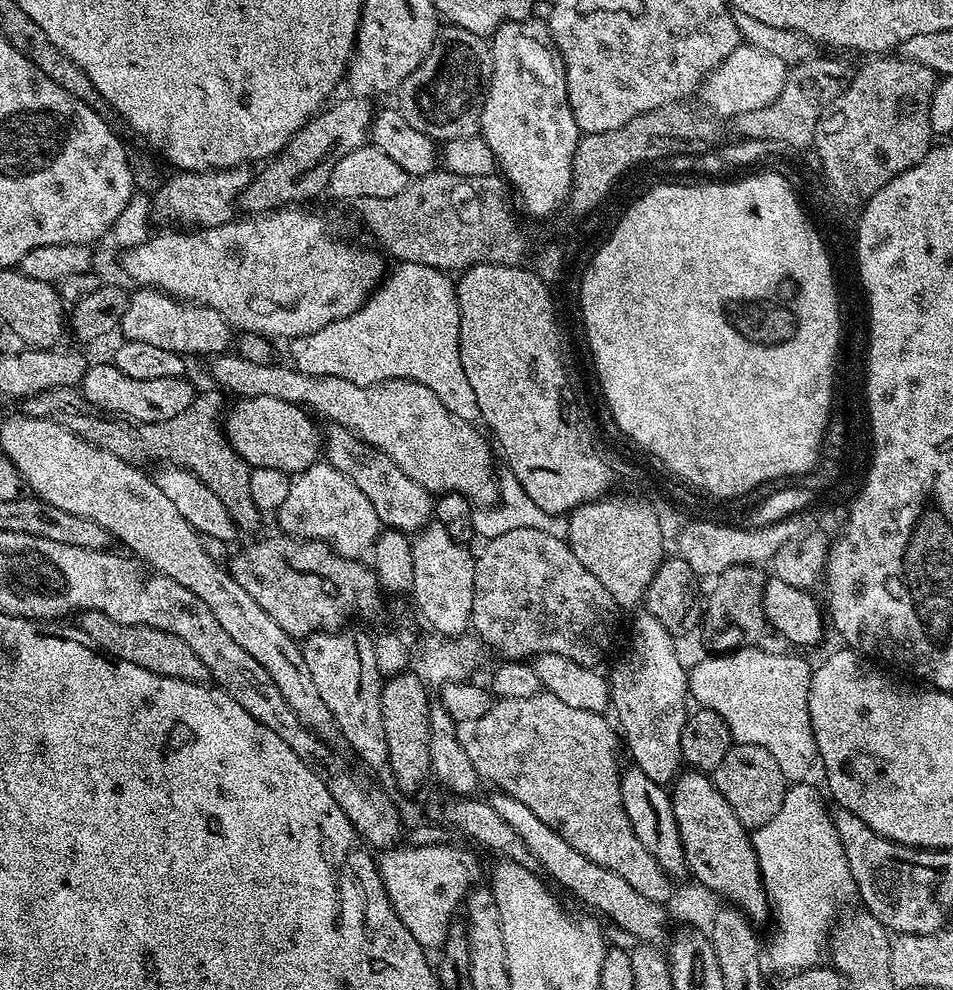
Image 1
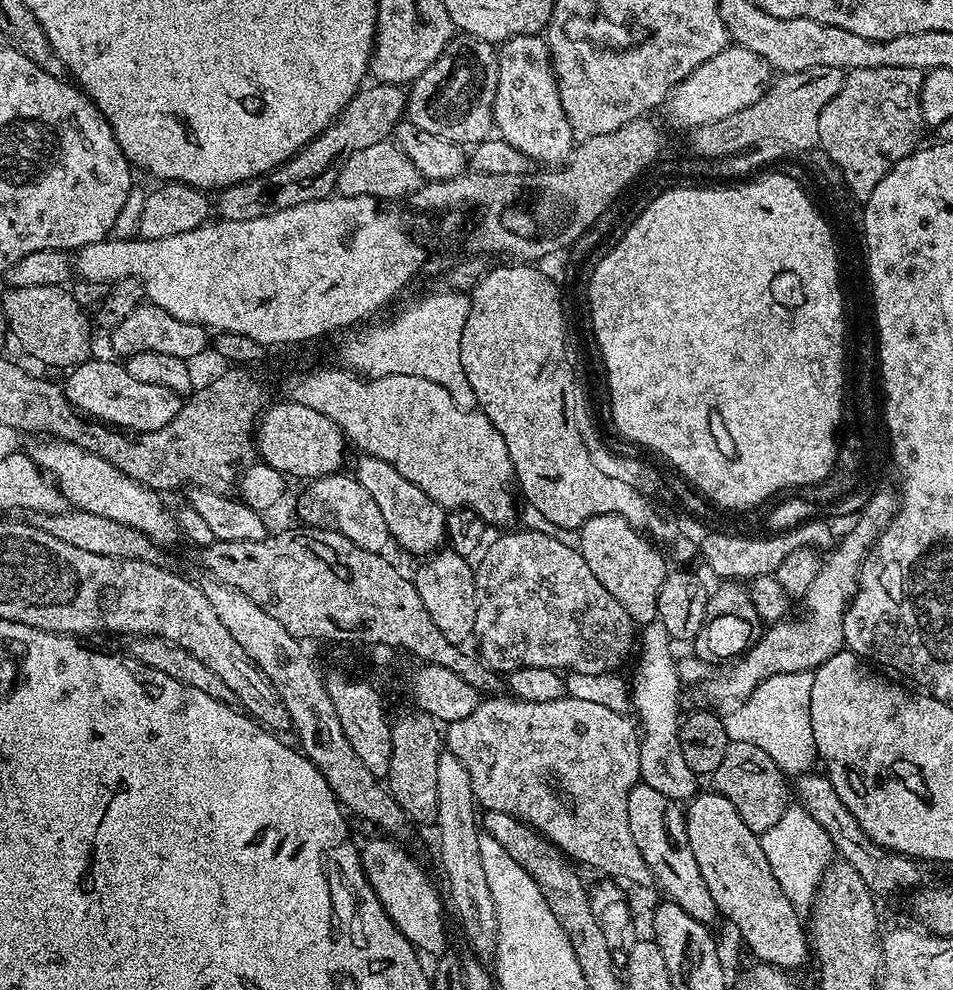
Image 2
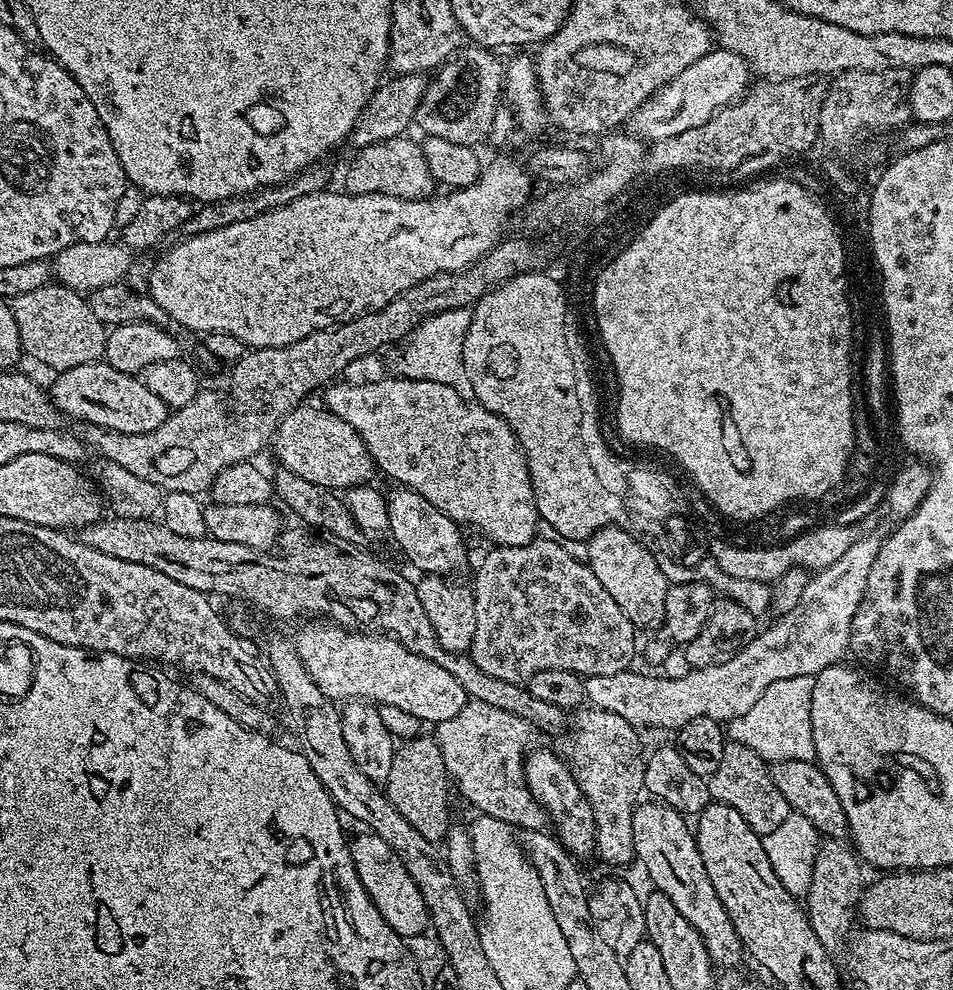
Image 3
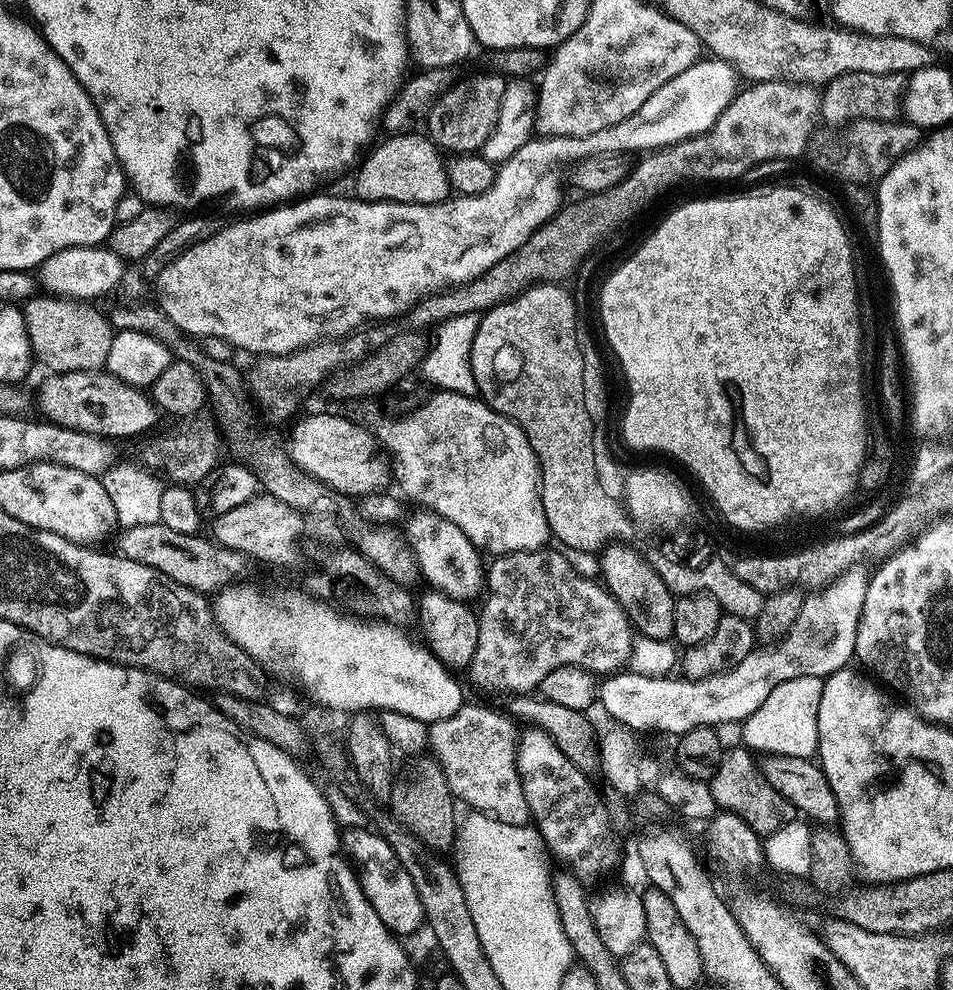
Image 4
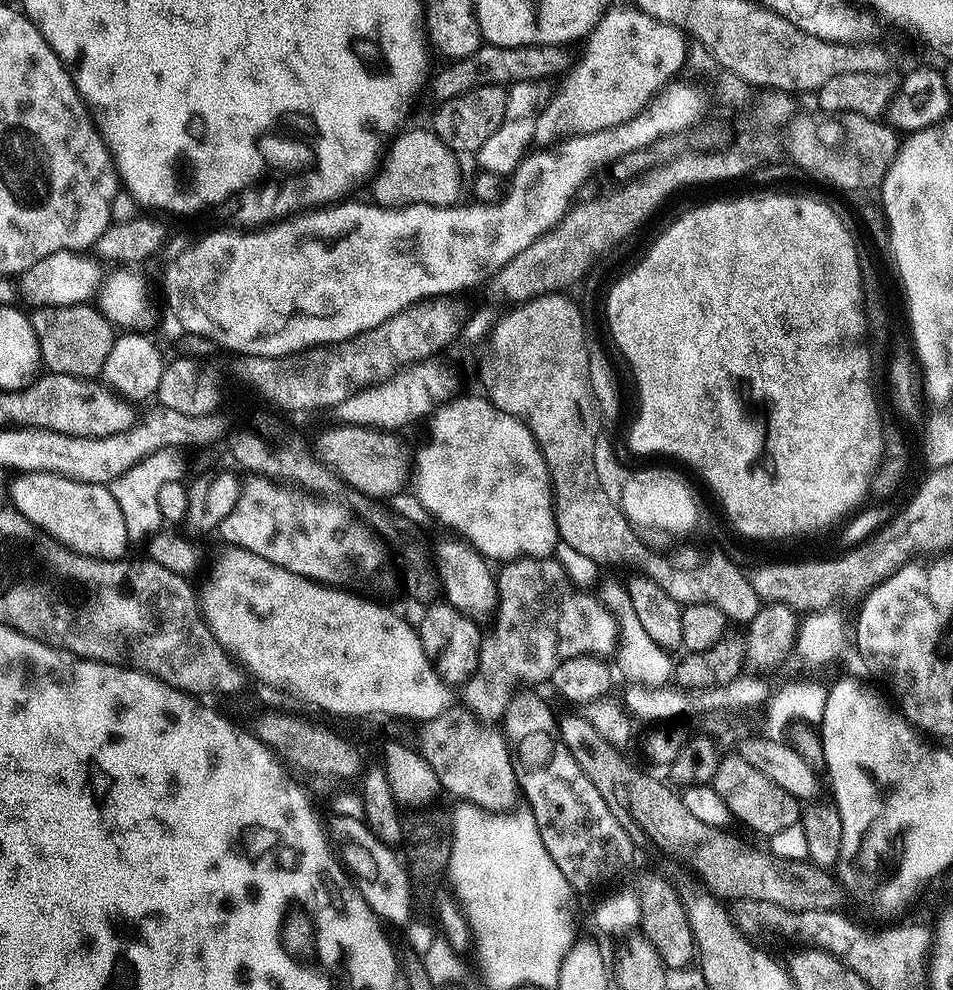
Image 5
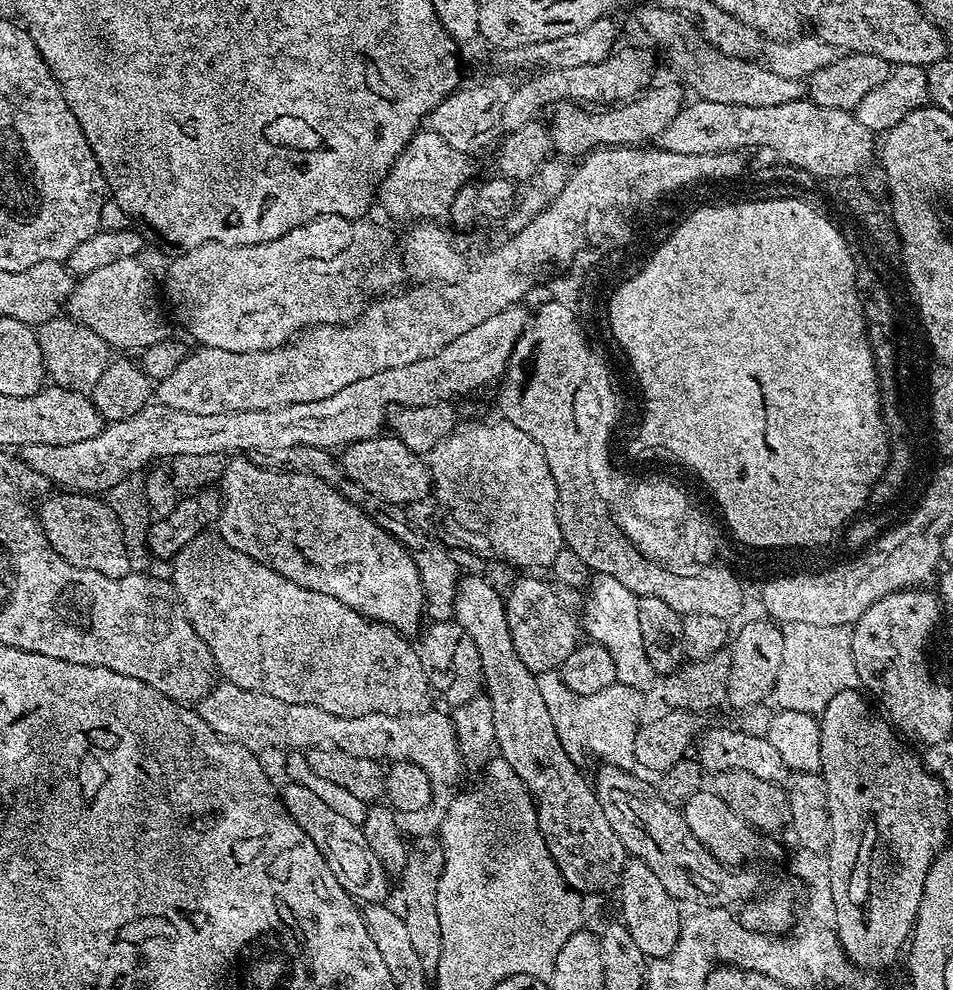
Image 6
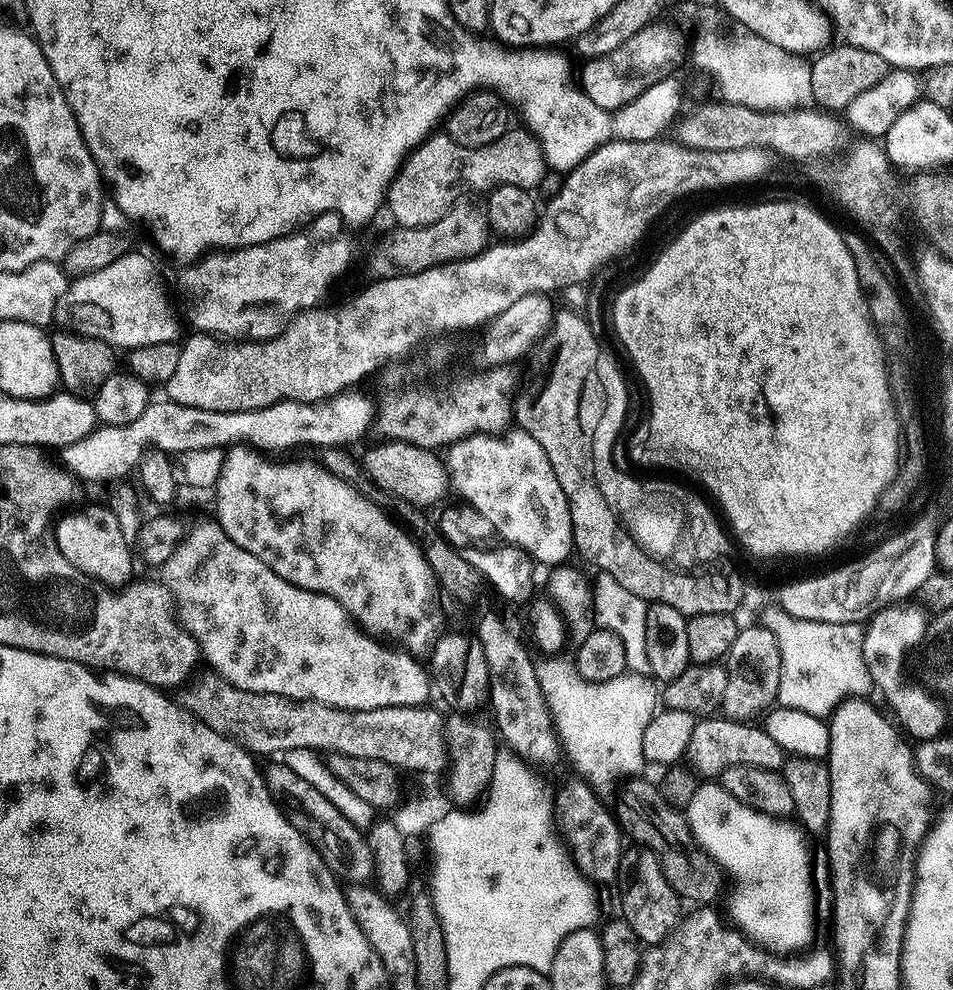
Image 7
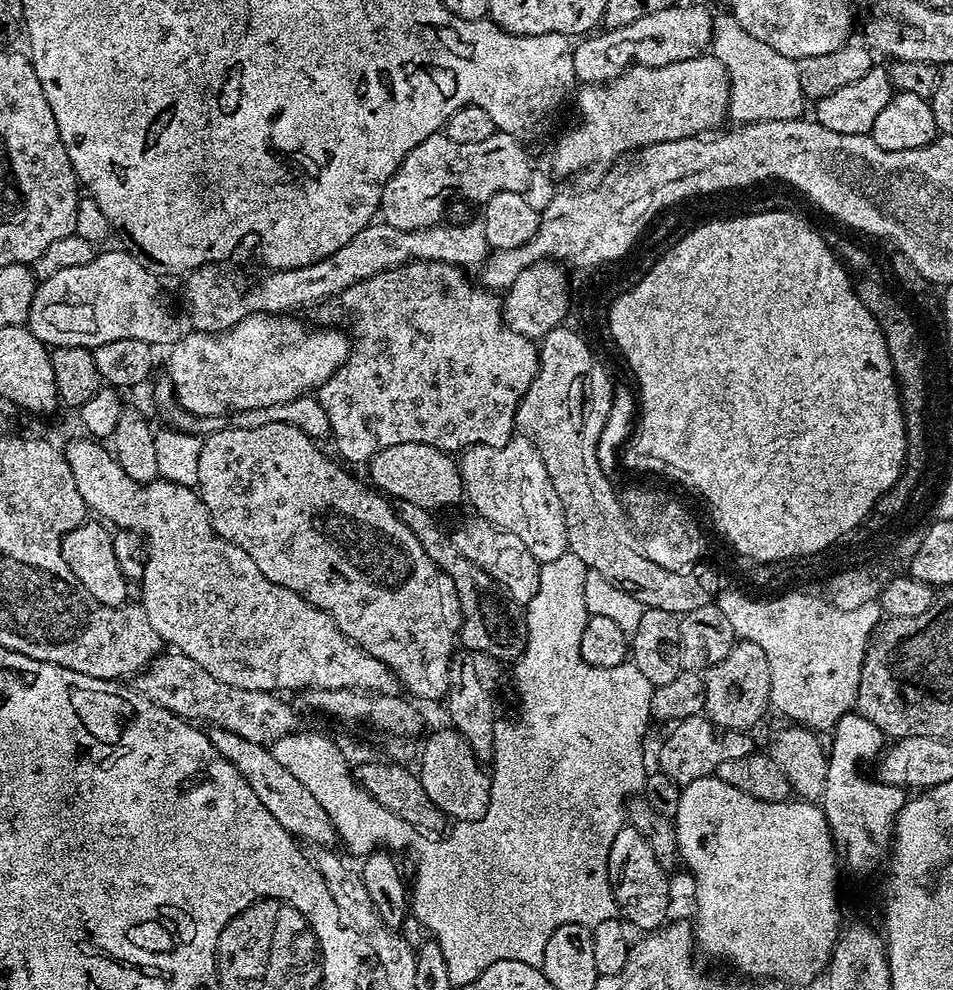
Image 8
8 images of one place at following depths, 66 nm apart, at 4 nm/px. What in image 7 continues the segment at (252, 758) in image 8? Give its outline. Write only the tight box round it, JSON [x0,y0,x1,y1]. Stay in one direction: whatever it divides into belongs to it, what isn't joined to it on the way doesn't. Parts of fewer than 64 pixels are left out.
[262,764,372,886]

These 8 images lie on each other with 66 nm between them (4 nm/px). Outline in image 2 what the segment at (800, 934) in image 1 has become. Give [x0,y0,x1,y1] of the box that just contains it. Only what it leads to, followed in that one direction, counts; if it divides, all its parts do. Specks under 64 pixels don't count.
[761,806,834,908]

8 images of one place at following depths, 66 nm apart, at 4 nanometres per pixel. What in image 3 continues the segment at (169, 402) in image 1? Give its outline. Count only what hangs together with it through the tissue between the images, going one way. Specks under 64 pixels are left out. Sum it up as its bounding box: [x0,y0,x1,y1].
[50,362,170,434]

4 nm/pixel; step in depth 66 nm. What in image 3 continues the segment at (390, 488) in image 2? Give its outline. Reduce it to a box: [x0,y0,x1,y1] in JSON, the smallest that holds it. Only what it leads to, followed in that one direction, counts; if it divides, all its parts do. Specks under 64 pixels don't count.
[387,486,468,577]

